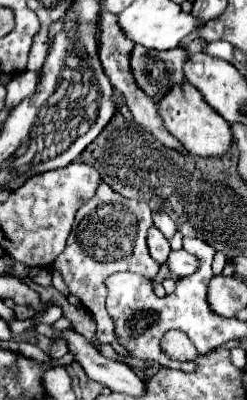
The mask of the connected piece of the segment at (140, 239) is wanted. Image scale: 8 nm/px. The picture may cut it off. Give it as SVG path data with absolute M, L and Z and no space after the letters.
M100 183L96 195L78 209L76 221L72 225L72 233L68 237L66 249L54 261L54 267L62 273L64 283L70 293L76 295L96 321L96 337L100 343L116 343L114 321L106 311L105 300L107 289L104 289L104 277L114 271L130 271L138 273L144 279L154 281L160 273L160 265L150 257L146 245L146 231L152 225L152 211L146 203L124 199L114 193L106 183Z

